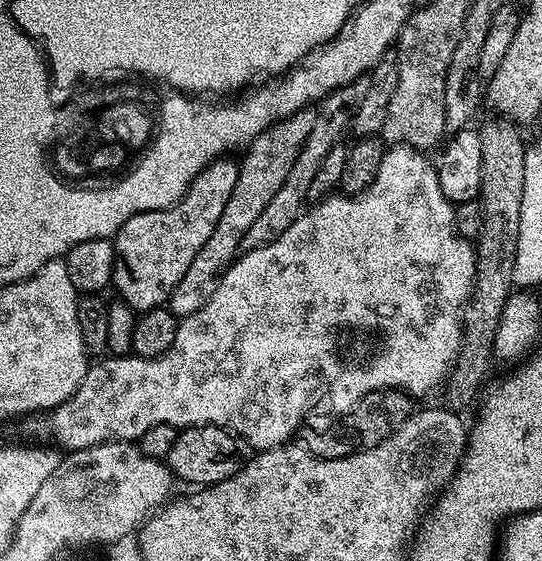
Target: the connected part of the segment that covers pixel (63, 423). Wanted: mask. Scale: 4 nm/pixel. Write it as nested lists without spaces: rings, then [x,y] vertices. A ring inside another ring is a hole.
[[[395,146],[384,151],[377,178],[360,196],[332,194],[308,207],[305,214],[300,214],[293,226],[289,226],[289,230],[281,234],[281,238],[260,248],[244,251],[219,279],[219,285],[215,287],[210,298],[194,309],[190,313],[192,316],[179,320],[173,346],[169,346],[163,356],[108,355],[103,358],[107,360],[100,364],[92,363],[81,386],[77,386],[70,398],[50,412],[31,414],[22,421],[24,434],[36,436],[39,439],[36,441],[50,442],[60,449],[76,452],[98,444],[138,441],[139,436],[149,430],[149,426],[158,424],[168,424],[180,430],[196,428],[198,424],[212,424],[246,440],[252,449],[266,450],[288,443],[294,437],[291,435],[298,430],[299,423],[306,416],[313,415],[318,408],[323,416],[343,416],[350,408],[352,411],[359,401],[367,397],[369,388],[373,392],[398,390],[406,392],[412,398],[437,391],[442,386],[443,379],[452,375],[461,351],[463,307],[471,299],[477,283],[477,248],[472,241],[470,244],[467,240],[458,240],[459,232],[455,229],[456,205],[447,200],[445,194],[441,194],[441,182],[435,173],[436,165],[432,161],[430,164],[423,156],[426,155],[420,149],[406,146]],[[367,376],[375,376],[371,385],[367,385]]]

